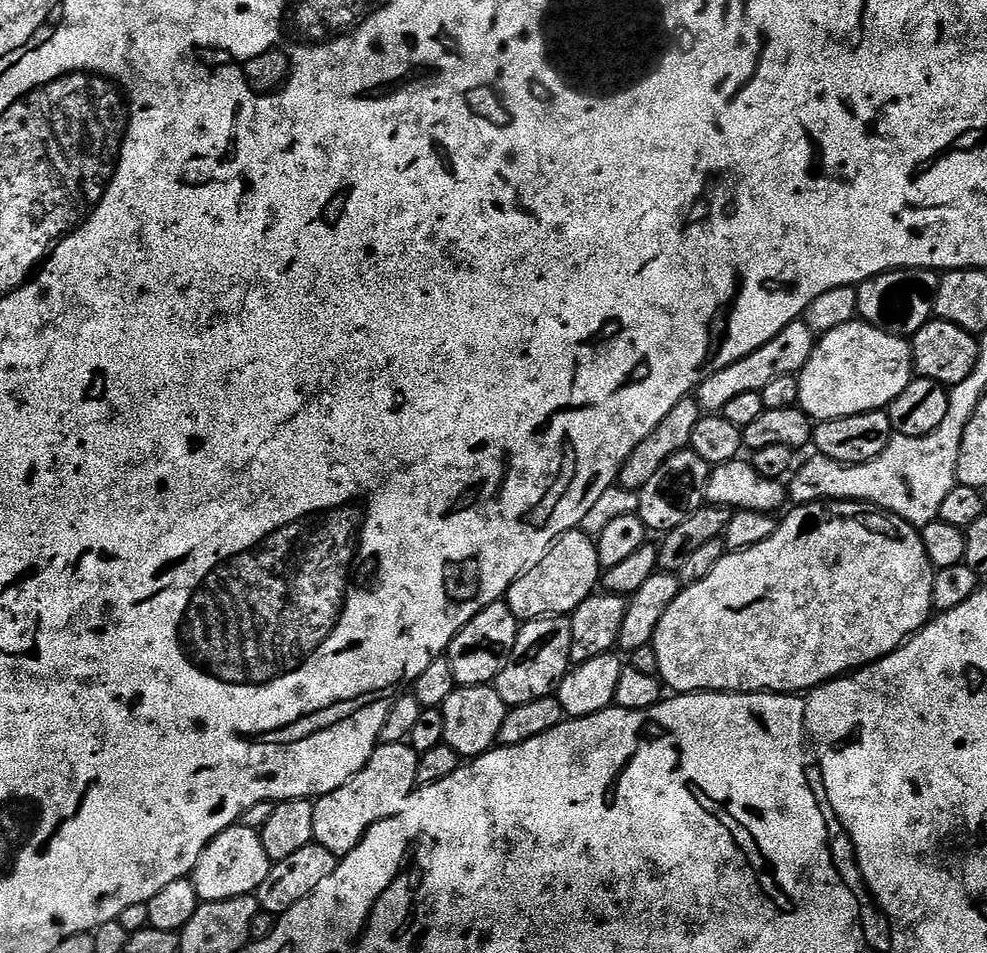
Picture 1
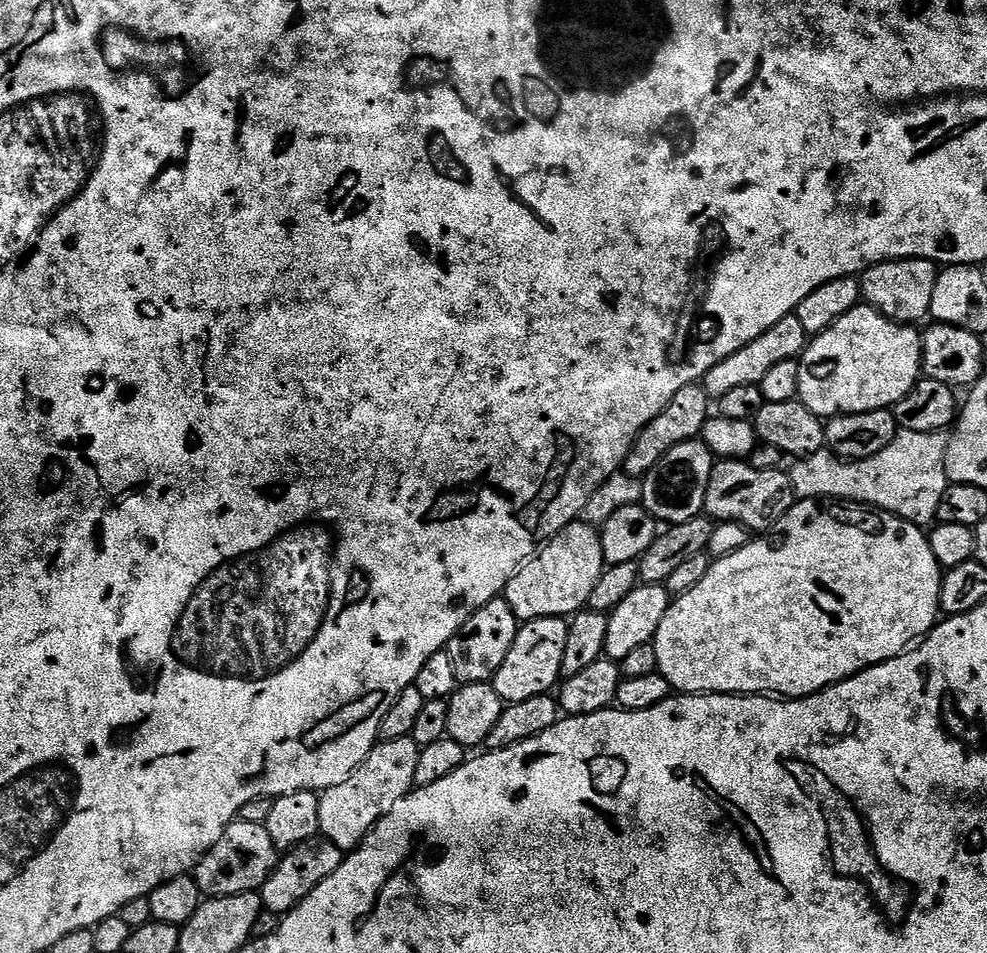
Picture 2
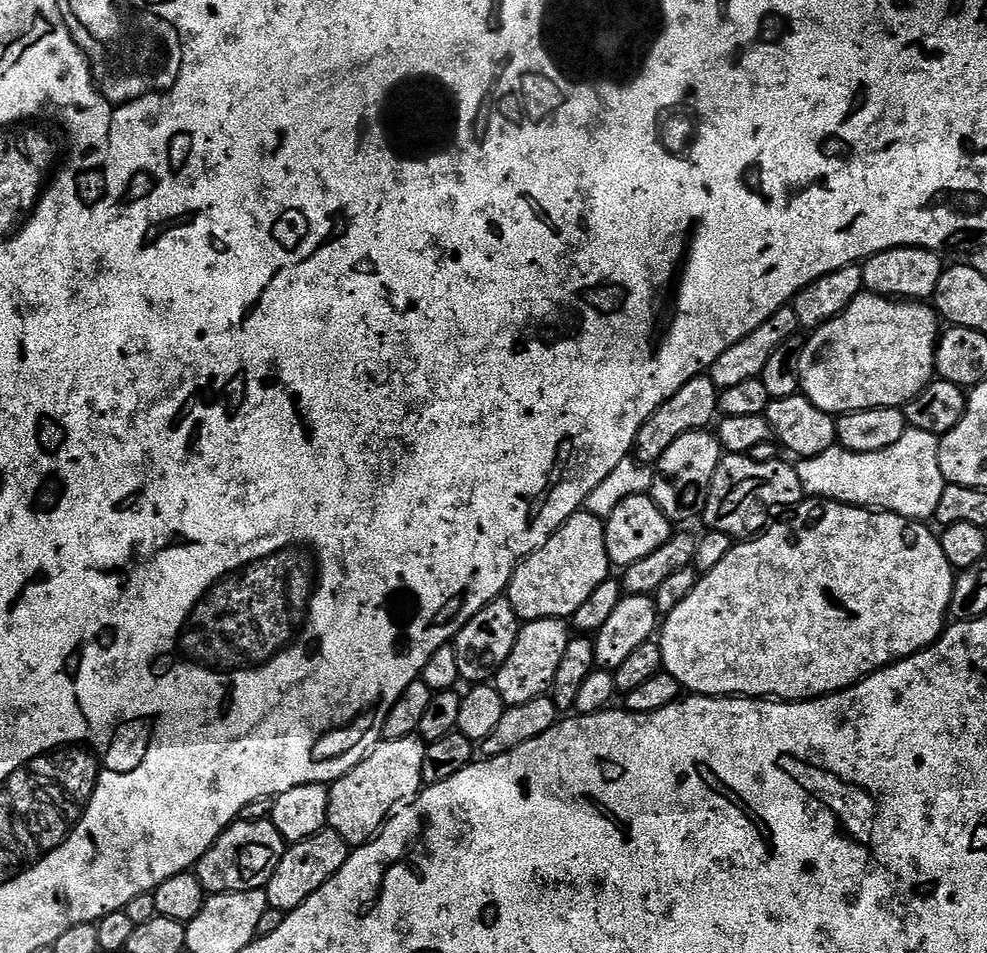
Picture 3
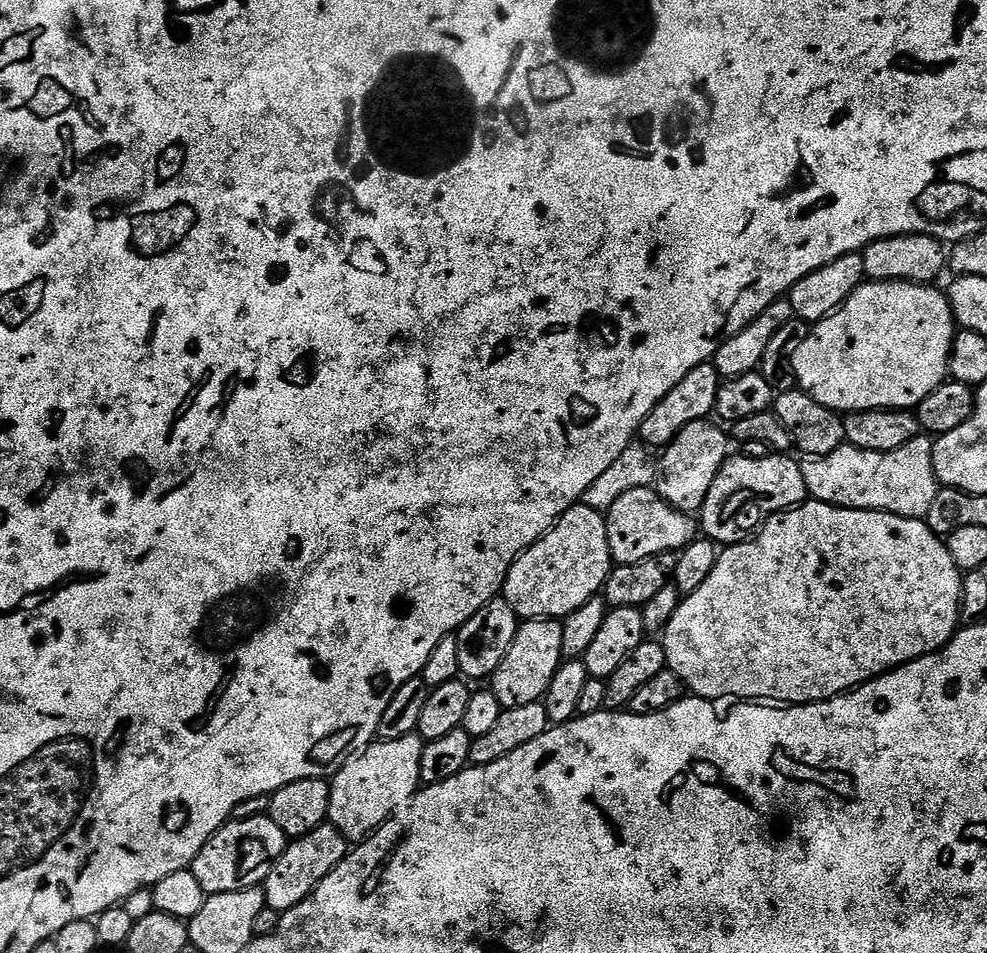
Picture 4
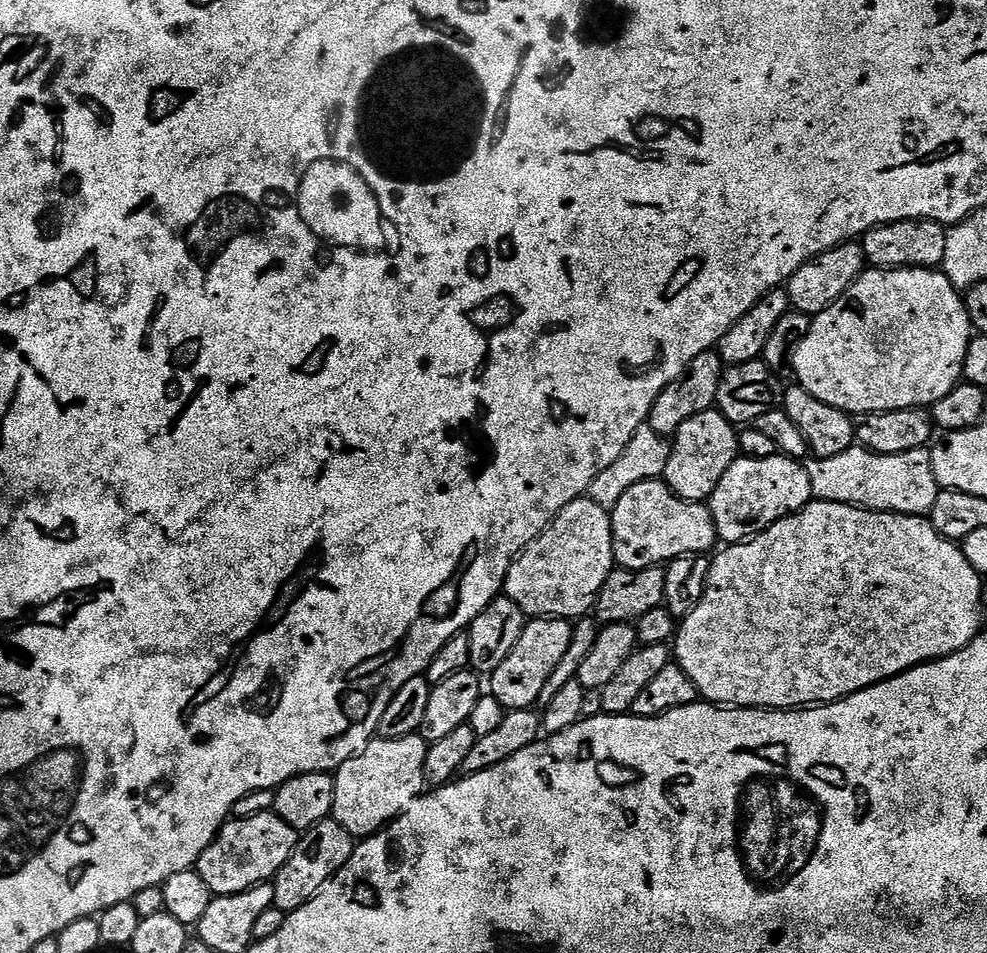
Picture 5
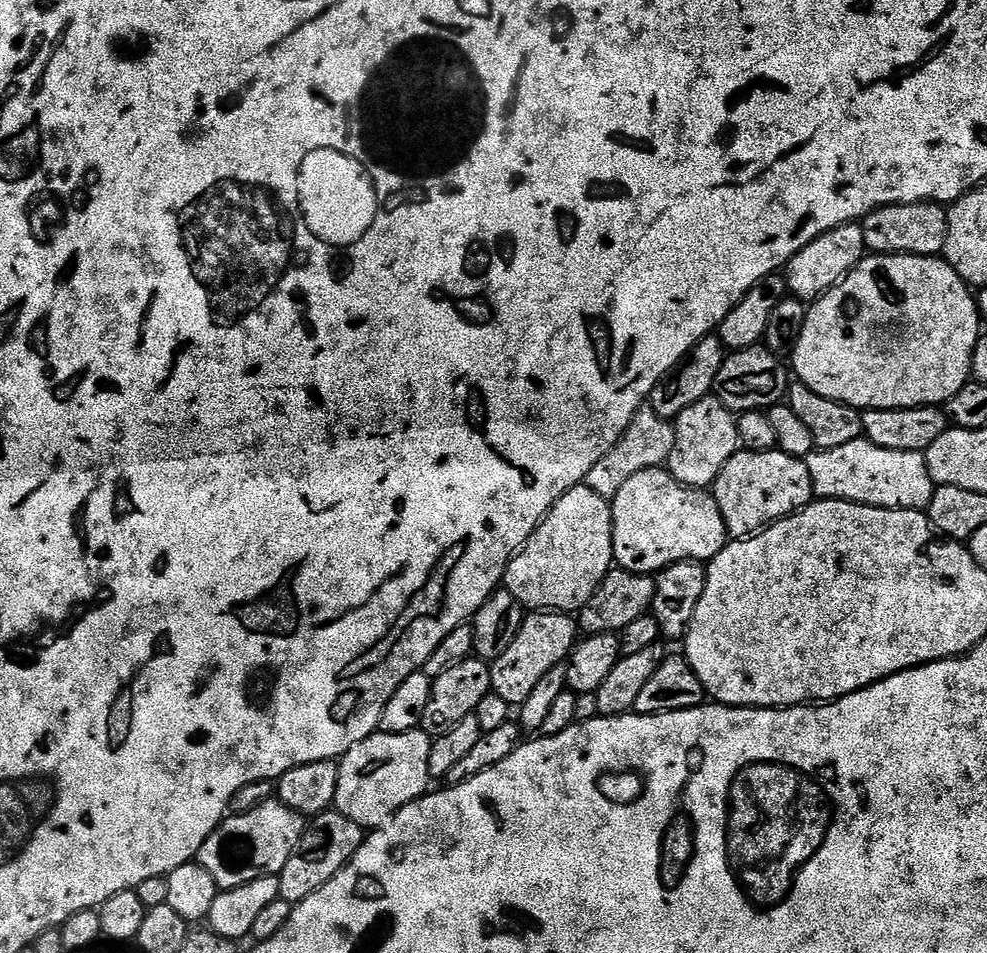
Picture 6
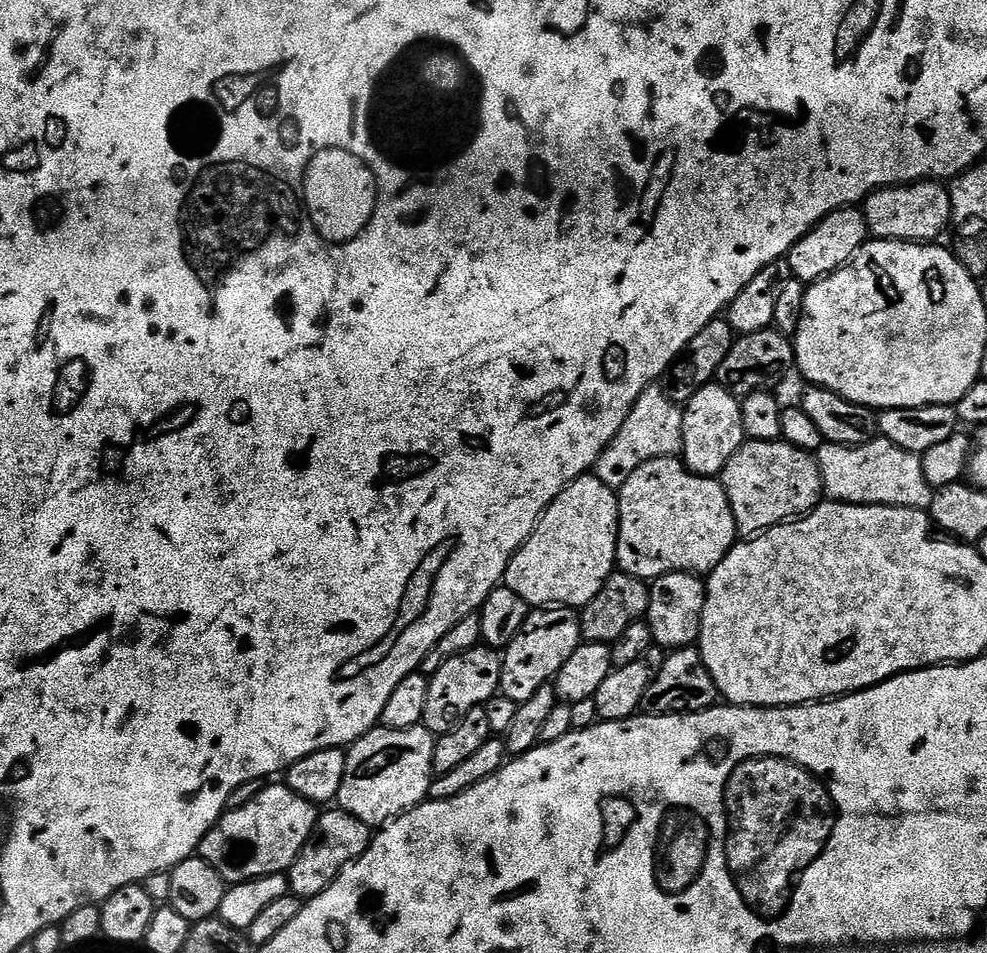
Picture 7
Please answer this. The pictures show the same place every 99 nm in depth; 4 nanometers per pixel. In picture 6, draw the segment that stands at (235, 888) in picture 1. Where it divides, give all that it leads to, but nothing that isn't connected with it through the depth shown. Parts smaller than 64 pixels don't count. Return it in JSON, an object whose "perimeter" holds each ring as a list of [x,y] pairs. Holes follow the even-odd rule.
{"perimeter":[[[273,798],[257,804],[249,812],[229,815],[212,831],[200,847],[198,862],[214,878],[217,889],[237,888],[254,878],[278,874],[296,853],[304,836],[305,817]]]}

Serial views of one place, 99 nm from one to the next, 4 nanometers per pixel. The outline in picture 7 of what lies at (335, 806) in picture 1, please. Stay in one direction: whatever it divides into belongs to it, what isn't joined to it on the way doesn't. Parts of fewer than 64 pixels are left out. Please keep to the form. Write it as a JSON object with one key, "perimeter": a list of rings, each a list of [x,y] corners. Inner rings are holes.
{"perimeter":[[[383,726],[373,728],[347,749],[346,778],[342,778],[342,790],[338,790],[335,803],[343,812],[354,814],[354,818],[370,826],[383,826],[389,820],[395,820],[397,816],[401,816],[409,808],[423,804],[429,799],[428,787],[432,785],[434,779],[432,759],[435,745],[436,736],[423,726],[406,730],[390,730]]]}

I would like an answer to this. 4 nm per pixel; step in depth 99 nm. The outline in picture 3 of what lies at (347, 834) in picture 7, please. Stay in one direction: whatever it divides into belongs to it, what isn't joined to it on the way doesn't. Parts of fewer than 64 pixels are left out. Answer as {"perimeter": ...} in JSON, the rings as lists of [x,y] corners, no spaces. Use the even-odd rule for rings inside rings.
{"perimeter":[[[330,827],[323,828],[318,834],[302,842],[288,844],[266,885],[268,907],[277,908],[279,912],[287,914],[302,906],[302,902],[306,902],[310,894],[314,894],[322,885],[330,882],[330,878],[334,878],[334,874],[338,874],[338,870],[346,866],[349,855],[348,843]]]}

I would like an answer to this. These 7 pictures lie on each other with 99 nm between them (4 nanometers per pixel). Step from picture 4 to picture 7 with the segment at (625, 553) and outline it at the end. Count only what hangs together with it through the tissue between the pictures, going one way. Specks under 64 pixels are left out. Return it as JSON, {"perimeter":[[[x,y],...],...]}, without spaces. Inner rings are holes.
{"perimeter":[[[654,458],[618,490],[620,529],[616,543],[619,571],[645,582],[668,572],[707,574],[713,572],[737,543],[736,519],[723,483],[710,476],[694,474],[683,459]]]}

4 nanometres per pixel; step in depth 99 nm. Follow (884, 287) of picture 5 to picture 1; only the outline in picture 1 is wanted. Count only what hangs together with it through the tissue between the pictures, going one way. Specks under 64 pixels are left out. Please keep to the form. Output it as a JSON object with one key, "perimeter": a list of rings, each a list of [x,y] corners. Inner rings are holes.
{"perimeter":[[[857,318],[846,326],[838,326],[838,330],[830,330],[816,341],[816,349],[810,354],[810,362],[798,373],[800,382],[799,407],[813,421],[846,418],[863,412],[878,412],[887,409],[889,404],[906,390],[906,386],[914,379],[912,366],[912,345],[905,337],[886,334],[886,330],[878,330],[873,324],[865,324]]]}

